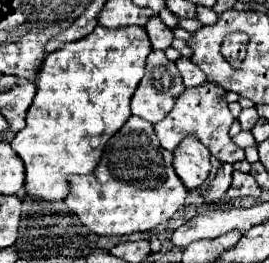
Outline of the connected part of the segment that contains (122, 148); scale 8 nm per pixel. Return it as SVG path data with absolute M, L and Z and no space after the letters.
M132 116L104 146L98 166L90 174L70 176L70 194L64 204L80 218L80 222L98 236L126 236L134 232L150 232L162 222L168 222L186 202L186 186L176 176L172 166L172 152L160 146L154 126L138 116Z

